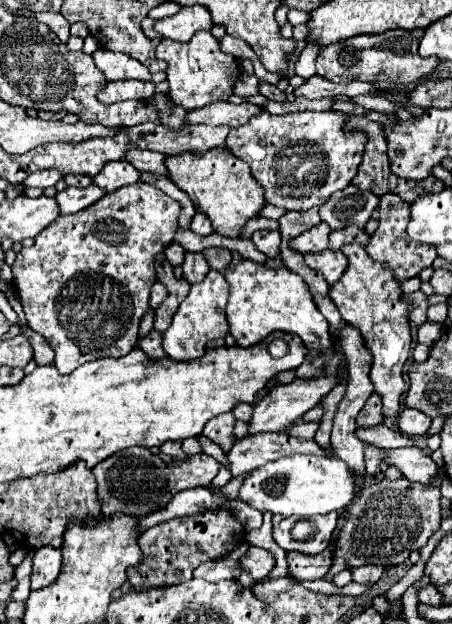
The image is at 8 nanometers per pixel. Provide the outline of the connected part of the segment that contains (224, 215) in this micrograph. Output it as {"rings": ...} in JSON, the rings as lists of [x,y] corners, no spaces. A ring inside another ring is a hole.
{"rings":[[[226,144],[202,154],[182,152],[176,156],[166,156],[164,164],[168,168],[168,178],[190,196],[196,210],[206,214],[216,232],[222,236],[238,238],[240,228],[250,218],[256,218],[258,210],[266,204],[264,188],[252,178],[248,164],[236,158]]]}

